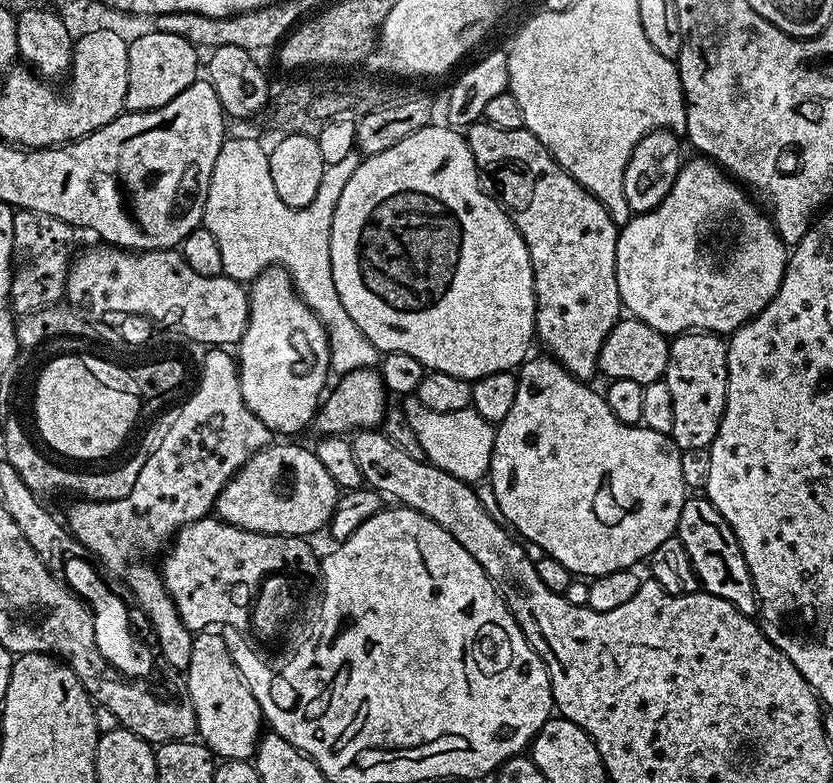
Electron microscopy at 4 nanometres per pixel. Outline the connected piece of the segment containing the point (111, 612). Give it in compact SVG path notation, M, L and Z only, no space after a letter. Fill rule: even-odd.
M74 541L70 550L66 552L66 556L62 558L62 579L60 583L70 589L71 592L75 592L91 608L94 618L94 642L98 642L98 650L107 662L109 669L129 681L143 681L148 678L144 676L151 674L157 657L154 652L154 657L152 657L151 650L142 641L136 640L135 634L132 633L132 620L128 617L129 601L127 599L124 601L108 585L109 577L107 575L104 575L105 577L100 576L99 571L101 572L101 569L92 553L80 545L78 541Z

